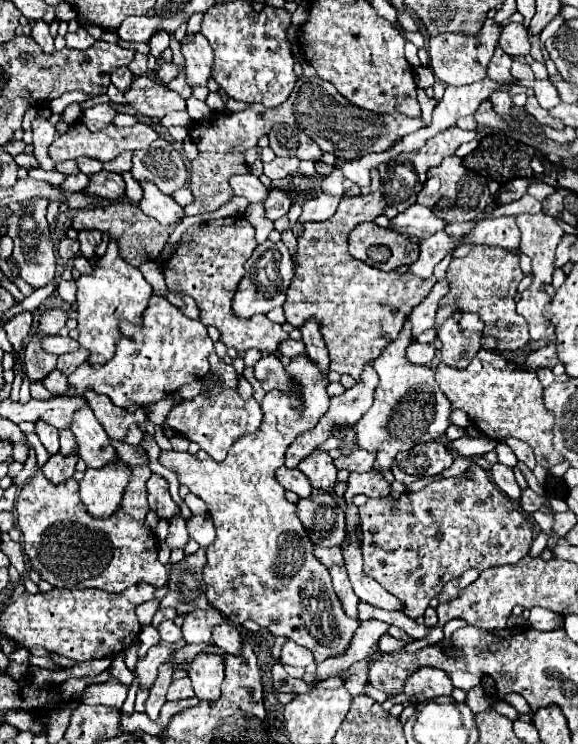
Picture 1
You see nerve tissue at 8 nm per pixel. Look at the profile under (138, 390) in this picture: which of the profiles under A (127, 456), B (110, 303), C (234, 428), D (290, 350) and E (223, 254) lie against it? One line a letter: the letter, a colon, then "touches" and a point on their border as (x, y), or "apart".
A: apart
B: touches (120, 332)
C: touches (208, 361)
D: apart
E: touches (202, 322)

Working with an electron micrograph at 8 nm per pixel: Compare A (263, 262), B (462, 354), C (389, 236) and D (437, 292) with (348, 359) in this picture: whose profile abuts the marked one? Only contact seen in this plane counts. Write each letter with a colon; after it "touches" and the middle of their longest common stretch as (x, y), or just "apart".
A: touches (290, 282)
B: apart
C: touches (359, 259)
D: touches (420, 300)

